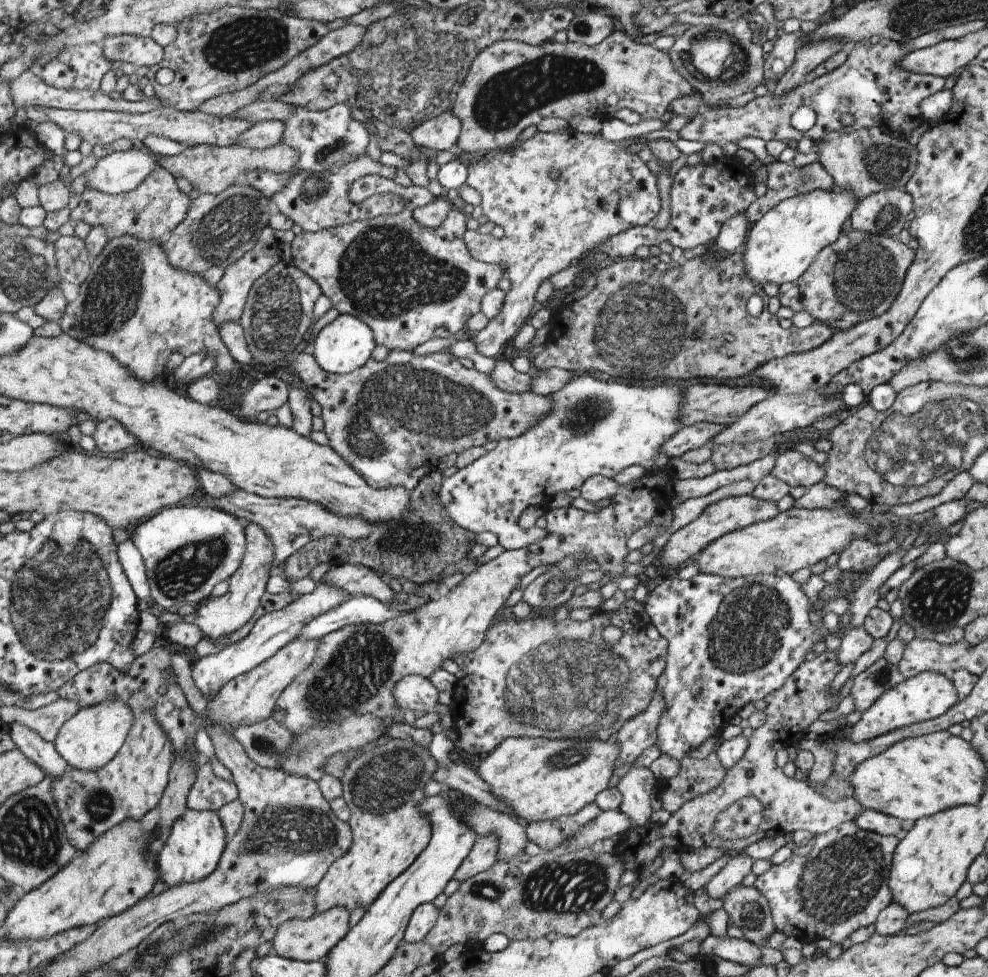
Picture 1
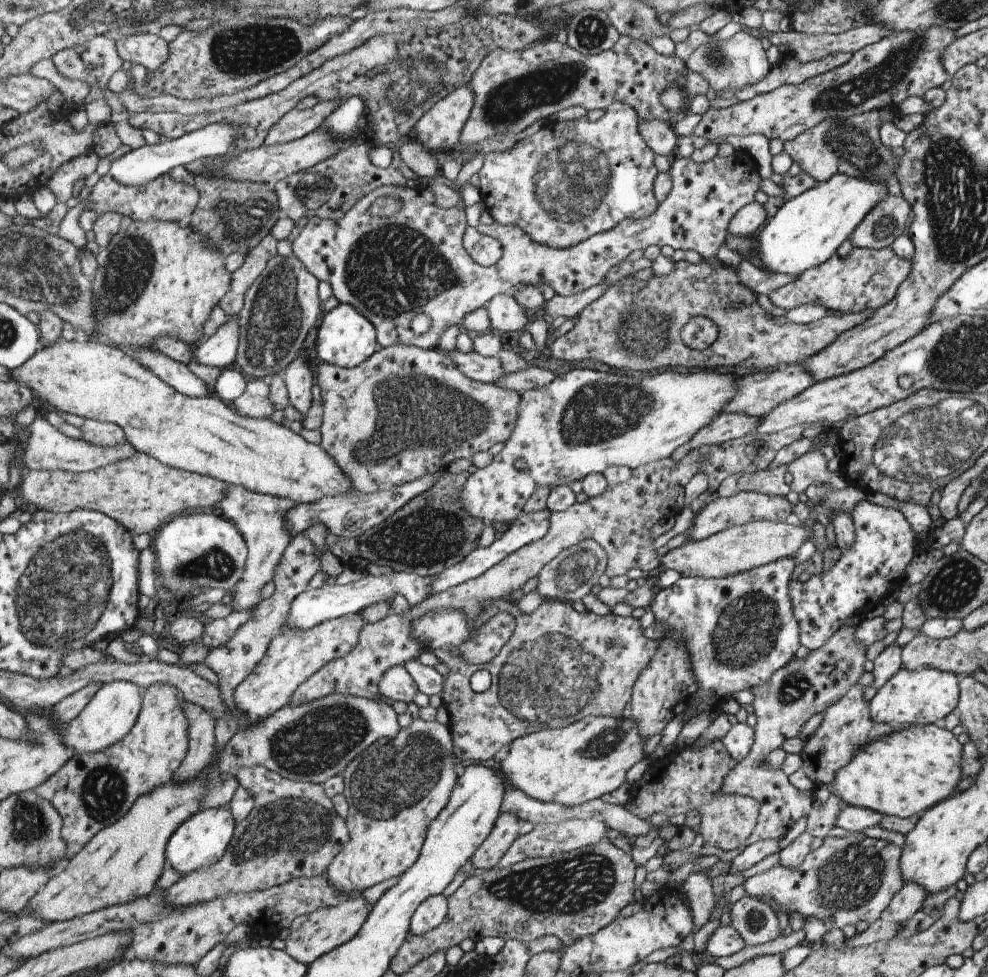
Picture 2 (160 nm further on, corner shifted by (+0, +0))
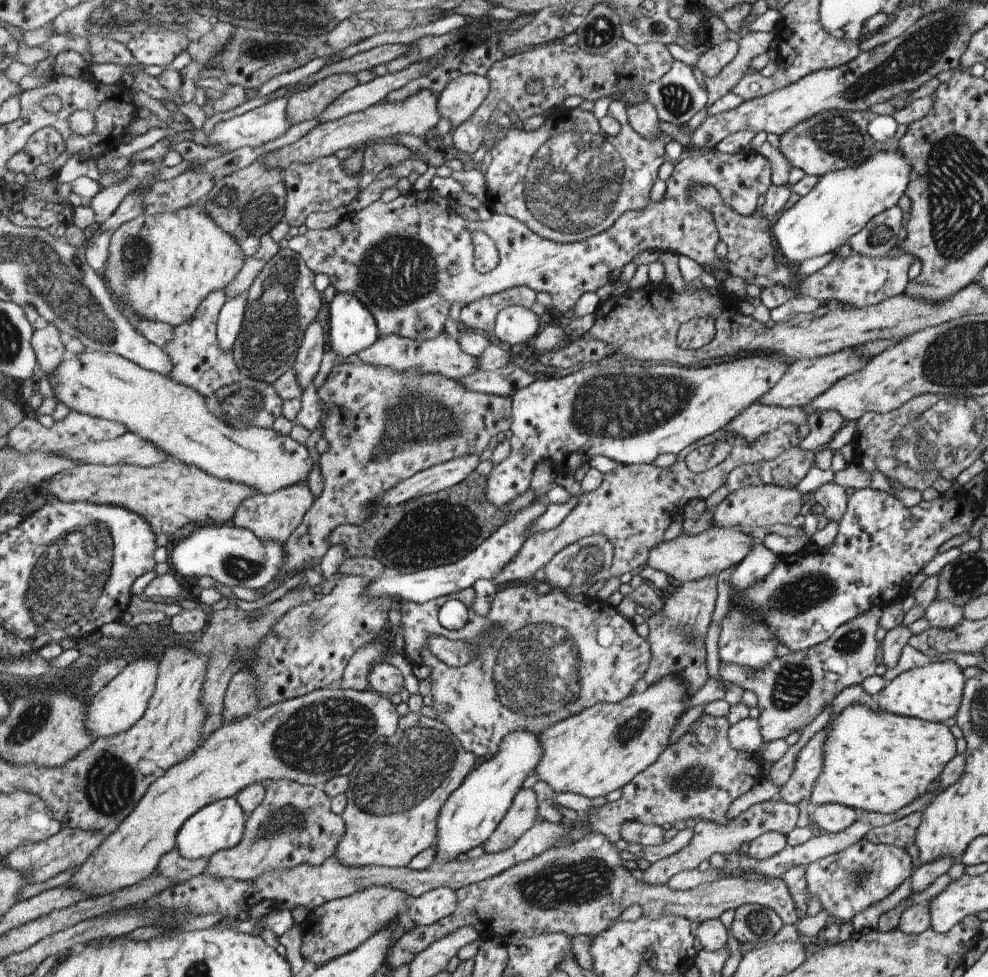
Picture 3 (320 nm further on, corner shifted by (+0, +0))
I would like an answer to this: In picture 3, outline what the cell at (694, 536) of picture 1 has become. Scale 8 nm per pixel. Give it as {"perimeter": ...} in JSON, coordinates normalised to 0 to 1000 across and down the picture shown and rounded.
{"perimeter":[[[766,496],[746,501],[738,505],[727,517],[722,518],[721,536],[724,539],[740,540],[749,539],[772,539],[776,540],[783,536],[799,536],[802,530],[809,526],[809,520],[813,514],[817,514],[819,506],[812,506],[799,496]]]}

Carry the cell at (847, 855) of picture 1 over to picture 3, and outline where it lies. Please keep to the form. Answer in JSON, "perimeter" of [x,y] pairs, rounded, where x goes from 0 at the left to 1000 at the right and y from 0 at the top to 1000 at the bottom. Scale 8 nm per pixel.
{"perimeter":[[[873,858],[859,868],[819,883],[815,886],[814,900],[818,911],[818,919],[827,916],[827,919],[831,922],[832,930],[838,933],[839,942],[851,945],[860,943],[866,936],[900,917],[922,895],[923,880],[916,869],[892,863],[885,865]]]}

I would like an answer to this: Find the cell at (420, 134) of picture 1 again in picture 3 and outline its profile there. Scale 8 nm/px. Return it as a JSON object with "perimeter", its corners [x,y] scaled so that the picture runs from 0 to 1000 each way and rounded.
{"perimeter":[[[475,75],[456,81],[442,99],[442,115],[454,123],[459,132],[479,117],[495,91],[492,77]]]}

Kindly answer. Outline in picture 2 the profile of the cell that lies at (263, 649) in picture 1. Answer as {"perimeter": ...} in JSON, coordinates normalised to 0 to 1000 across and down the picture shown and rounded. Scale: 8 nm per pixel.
{"perimeter":[[[396,584],[393,589],[387,591],[372,588],[370,591],[350,599],[331,599],[326,603],[311,602],[299,613],[294,629],[286,642],[301,642],[303,645],[313,645],[327,636],[365,627],[371,621],[382,617],[396,616],[402,608],[411,613],[412,622],[418,622],[435,609],[438,593],[437,590],[427,591],[418,586]]]}

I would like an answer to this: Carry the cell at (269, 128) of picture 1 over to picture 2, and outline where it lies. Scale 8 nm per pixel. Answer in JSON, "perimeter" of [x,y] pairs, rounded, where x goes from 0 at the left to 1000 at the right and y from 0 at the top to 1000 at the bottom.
{"perimeter":[[[325,103],[317,111],[294,113],[274,133],[270,148],[291,146],[323,132],[344,110],[343,103]]]}

